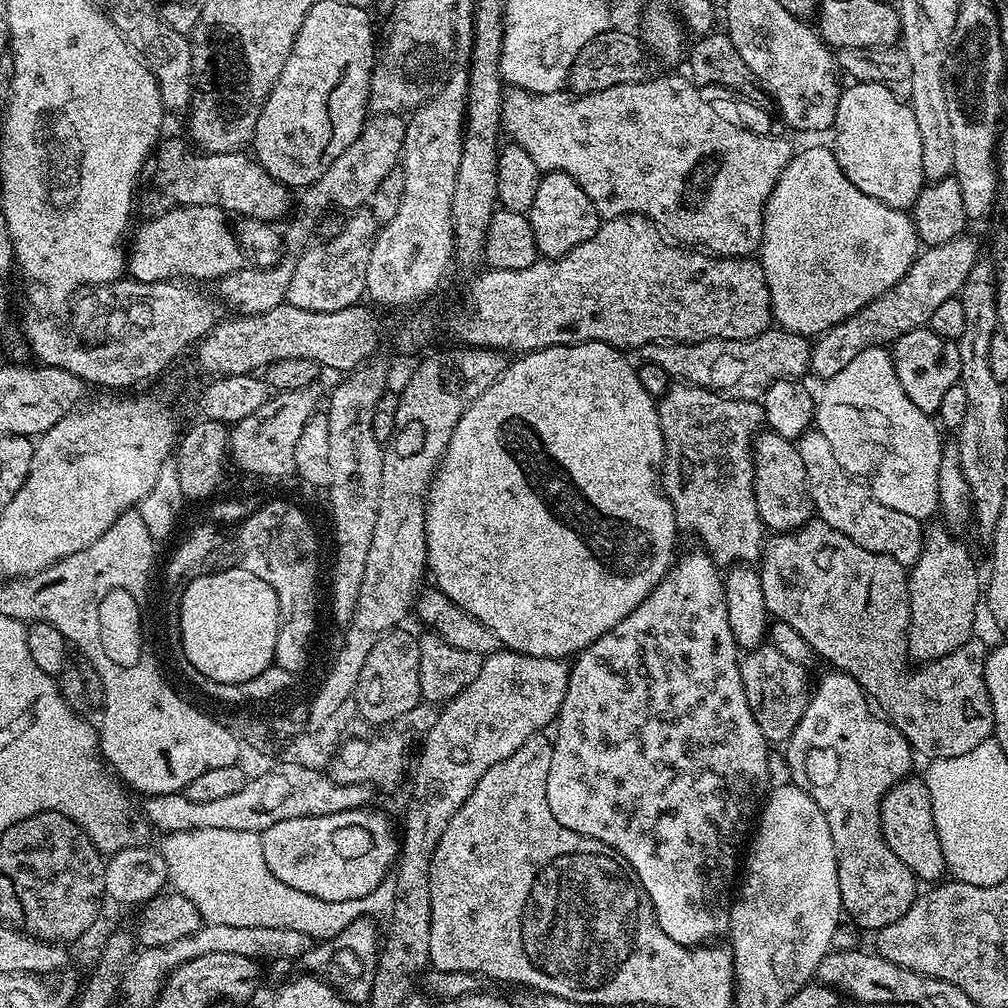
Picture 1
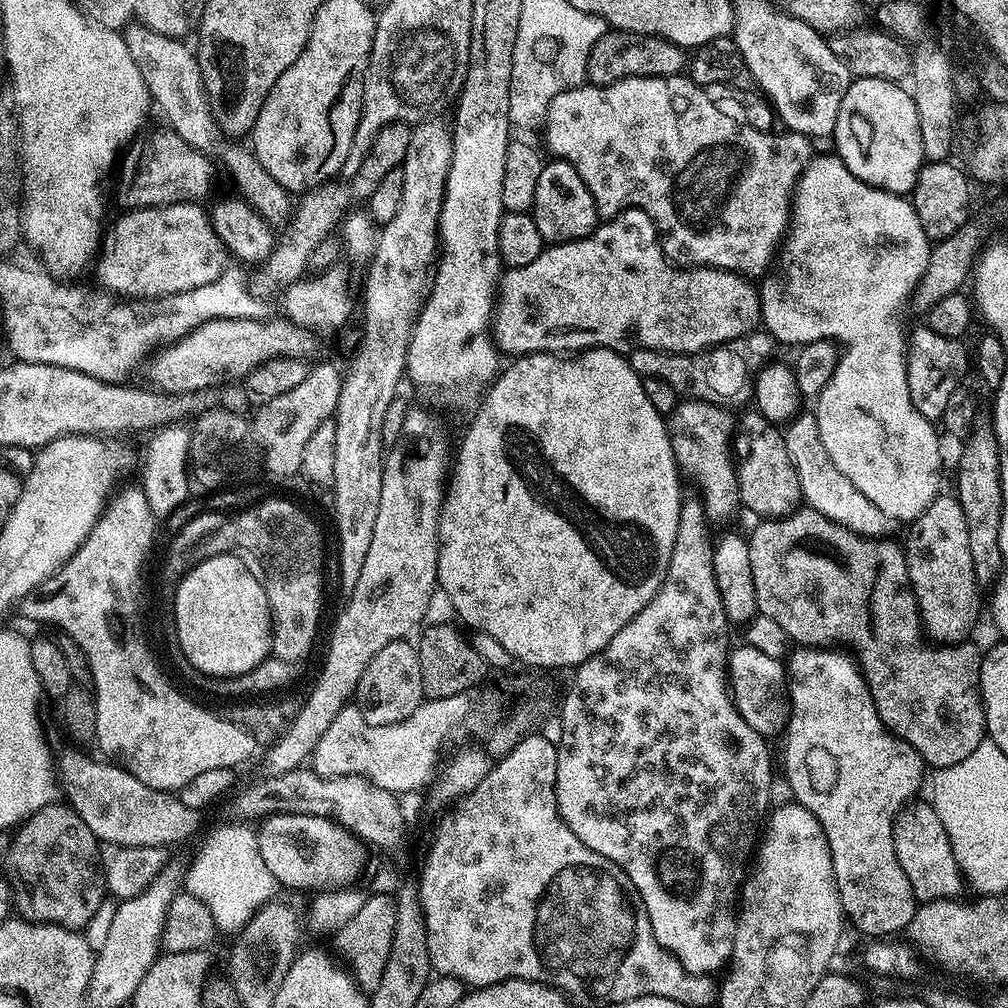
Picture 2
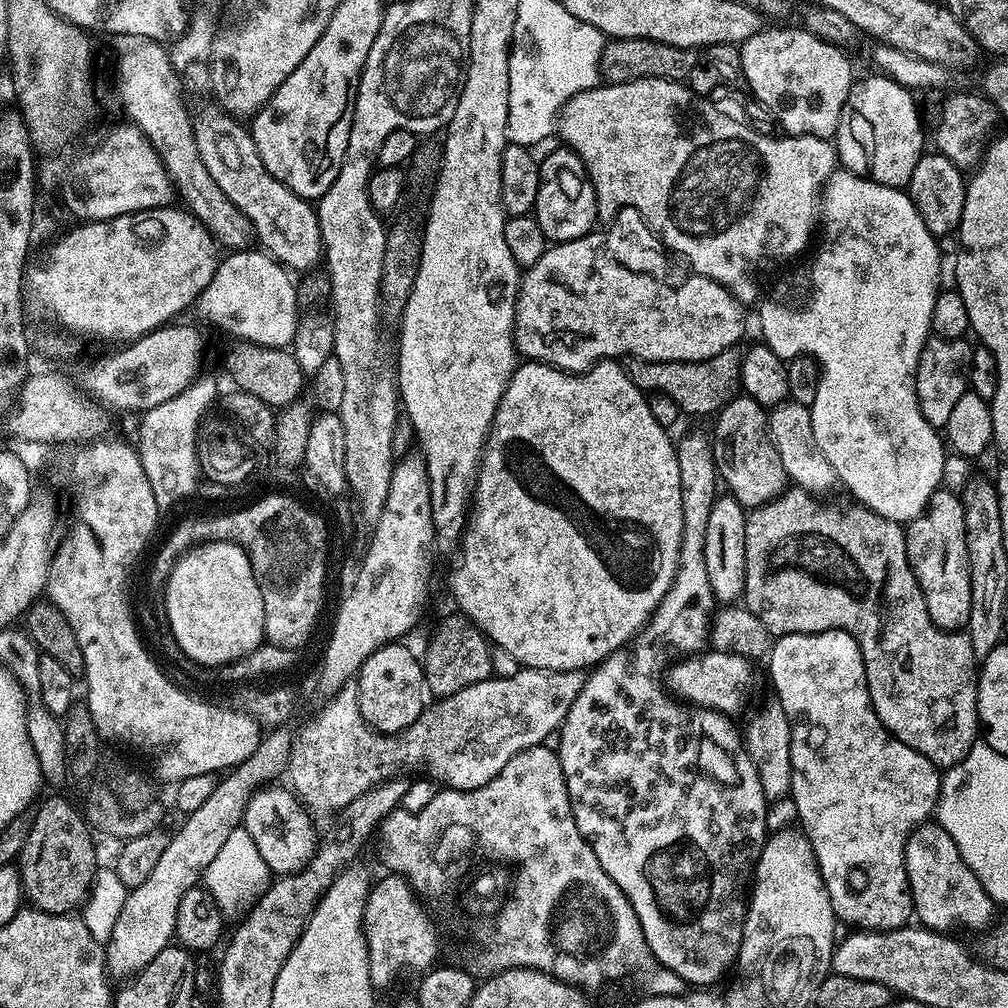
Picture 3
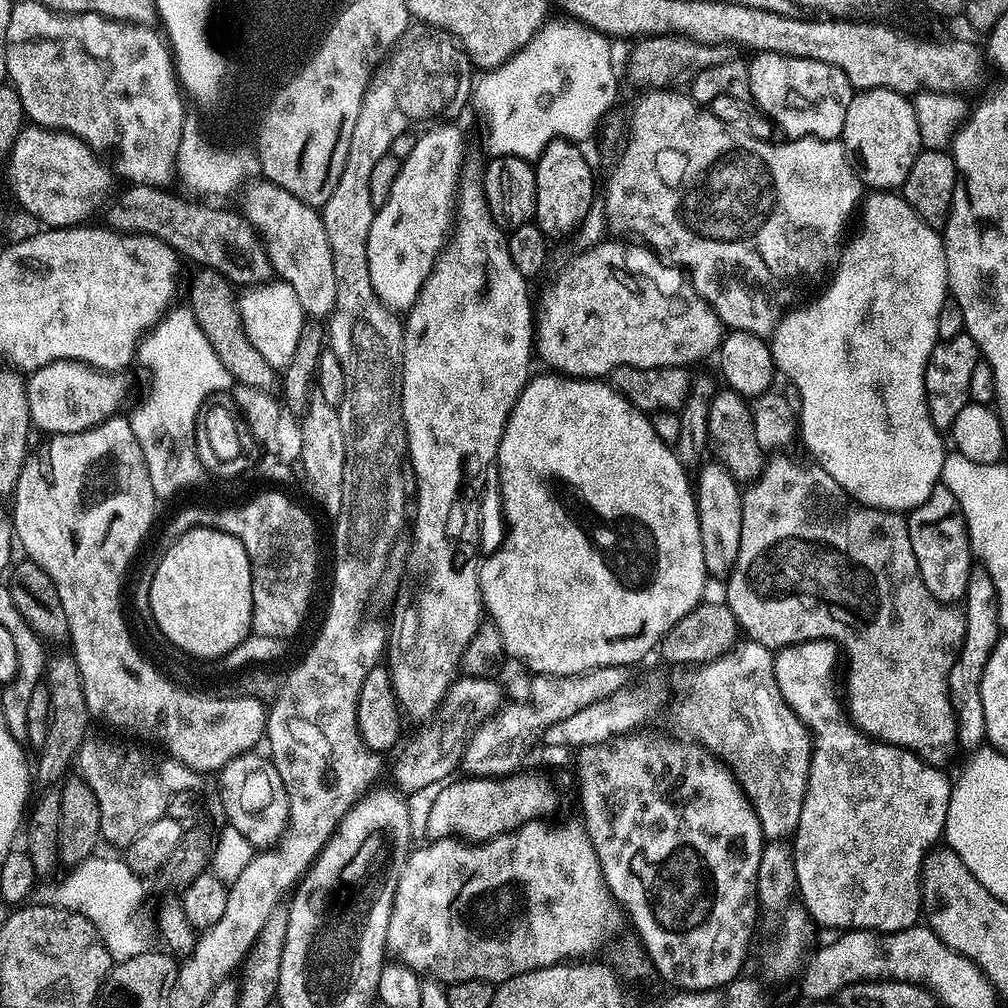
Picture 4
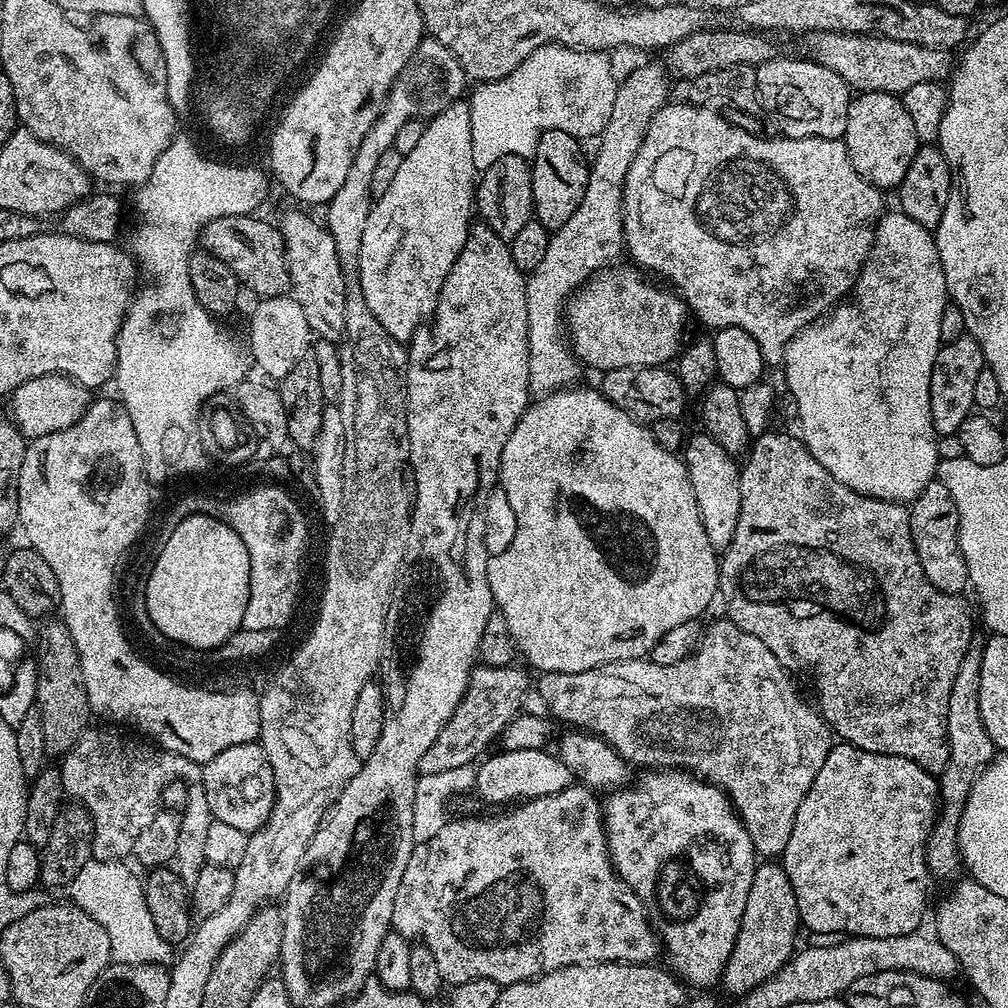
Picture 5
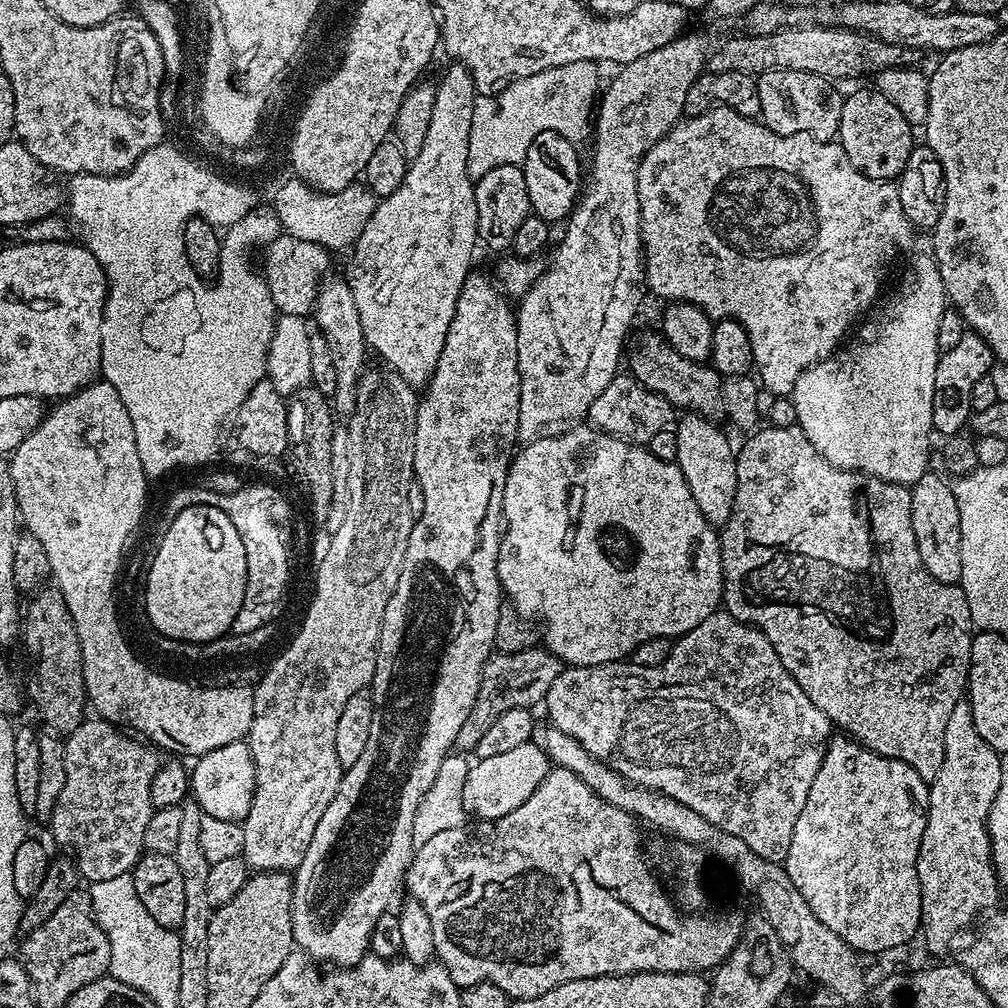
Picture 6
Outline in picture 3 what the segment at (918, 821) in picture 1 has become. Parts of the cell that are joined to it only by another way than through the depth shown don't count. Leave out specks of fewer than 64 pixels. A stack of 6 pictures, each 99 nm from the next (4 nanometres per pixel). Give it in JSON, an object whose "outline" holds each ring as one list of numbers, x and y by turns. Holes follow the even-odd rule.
{"outline":[[939,822,920,824,912,832,906,842,904,861,912,895,912,910,923,927,948,934,953,931,951,928,969,928,976,932,993,923,992,915,998,912,997,905,993,904,990,894,986,894,982,882,978,882,974,870,966,866,962,854,958,854,954,838,946,834]]}

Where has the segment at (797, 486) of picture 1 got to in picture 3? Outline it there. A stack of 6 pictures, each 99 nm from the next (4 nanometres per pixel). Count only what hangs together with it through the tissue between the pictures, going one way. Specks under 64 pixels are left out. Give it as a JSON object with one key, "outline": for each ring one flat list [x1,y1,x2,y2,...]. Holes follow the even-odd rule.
{"outline":[[738,394,725,408,715,413,716,425,710,428,714,462,719,479,745,510,770,502,789,487,790,481,768,436,768,412,754,398]]}

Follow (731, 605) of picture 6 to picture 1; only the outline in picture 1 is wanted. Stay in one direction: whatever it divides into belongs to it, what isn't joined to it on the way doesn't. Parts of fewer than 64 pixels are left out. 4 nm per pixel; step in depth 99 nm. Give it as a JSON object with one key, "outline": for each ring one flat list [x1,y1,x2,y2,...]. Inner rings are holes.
{"outline":[[813,518,804,525,797,528,794,532,781,532,767,537,766,543,761,551,758,561,758,571,762,582,762,598,766,598,766,610,773,621,780,621,792,626,805,639,806,643,812,647,813,653,819,655,824,660,829,660,831,667,838,672,845,672,848,676,854,677,869,697,875,698,880,692,883,684,888,684,892,680,892,648,888,644,896,644,905,639,906,633,910,628,912,615,908,605,908,572,905,565,894,562,892,558,884,554,874,554,858,542,846,538,838,528,833,528,829,521,823,518],[973,638,958,650,917,667,917,672,910,673,908,681,897,690,886,716,917,753,929,752,929,757,932,758,966,754,974,750,974,746,986,742,993,735,994,710,984,677,985,655,986,647,984,648,983,642,979,638]]}

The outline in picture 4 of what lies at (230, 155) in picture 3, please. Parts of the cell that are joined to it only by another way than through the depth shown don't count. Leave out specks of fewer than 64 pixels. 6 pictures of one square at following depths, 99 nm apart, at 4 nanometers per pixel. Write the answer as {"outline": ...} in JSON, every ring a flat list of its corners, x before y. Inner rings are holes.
{"outline":[[253,179,247,187,243,189,242,214,252,224,256,235,263,240,273,273,279,279,285,280,294,290,294,294,298,294,298,302,309,317,331,316,336,297,334,258,330,254,323,215,313,205,302,203,294,198,294,194,282,190,266,179]]}

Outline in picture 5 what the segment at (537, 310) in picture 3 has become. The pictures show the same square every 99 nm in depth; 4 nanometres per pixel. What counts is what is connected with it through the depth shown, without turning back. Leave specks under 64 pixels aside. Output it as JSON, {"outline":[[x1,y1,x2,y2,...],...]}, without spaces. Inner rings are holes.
{"outline":[[620,267,600,269,572,293,566,305,566,336,572,353,581,365,600,368,601,373,622,366,654,368,675,361,686,343,687,304,675,291,655,288,639,267]]}

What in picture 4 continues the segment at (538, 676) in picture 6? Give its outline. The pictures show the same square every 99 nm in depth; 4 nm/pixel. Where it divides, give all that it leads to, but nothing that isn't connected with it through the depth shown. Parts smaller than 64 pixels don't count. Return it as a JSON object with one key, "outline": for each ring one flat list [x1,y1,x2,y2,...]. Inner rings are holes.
{"outline":[[461,675,453,680,438,711,429,719,433,720,428,724,428,748,424,748,424,740,420,736,414,737,408,745,405,743,399,749,400,757,392,764,391,783,404,794,435,783,443,785,453,775,451,772,461,767,464,745,467,744,469,735,488,720,501,704,502,693,495,679]]}

